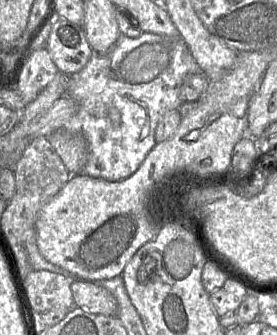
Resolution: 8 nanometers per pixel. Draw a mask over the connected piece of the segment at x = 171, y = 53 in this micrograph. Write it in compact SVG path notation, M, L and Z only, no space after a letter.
M143 32L137 38L130 38L121 34L106 54L93 53L82 70L67 77L66 95L77 104L77 112L63 129L82 134L89 144L89 157L80 174L107 181L121 181L131 176L156 145L155 130L161 117L182 105L180 87L183 80L187 75L199 72L199 65L180 35Z

